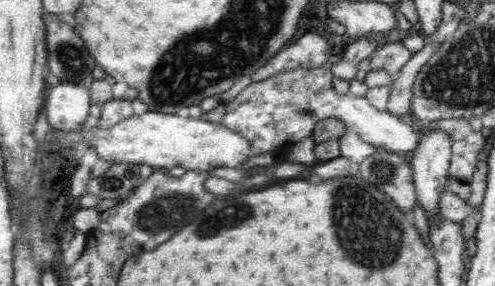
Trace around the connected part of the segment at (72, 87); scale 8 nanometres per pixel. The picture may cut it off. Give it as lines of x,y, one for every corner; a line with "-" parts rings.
60,81
48,91
48,101
44,111
54,130
66,133
81,133
86,129
86,121
92,111
90,90
72,81

